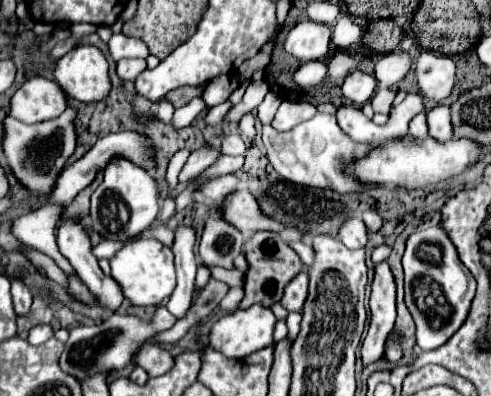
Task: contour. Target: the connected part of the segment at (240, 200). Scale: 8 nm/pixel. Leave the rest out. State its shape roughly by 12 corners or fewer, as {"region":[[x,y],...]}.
{"region":[[248,190],[226,198],[224,218],[240,232],[282,232]]}

